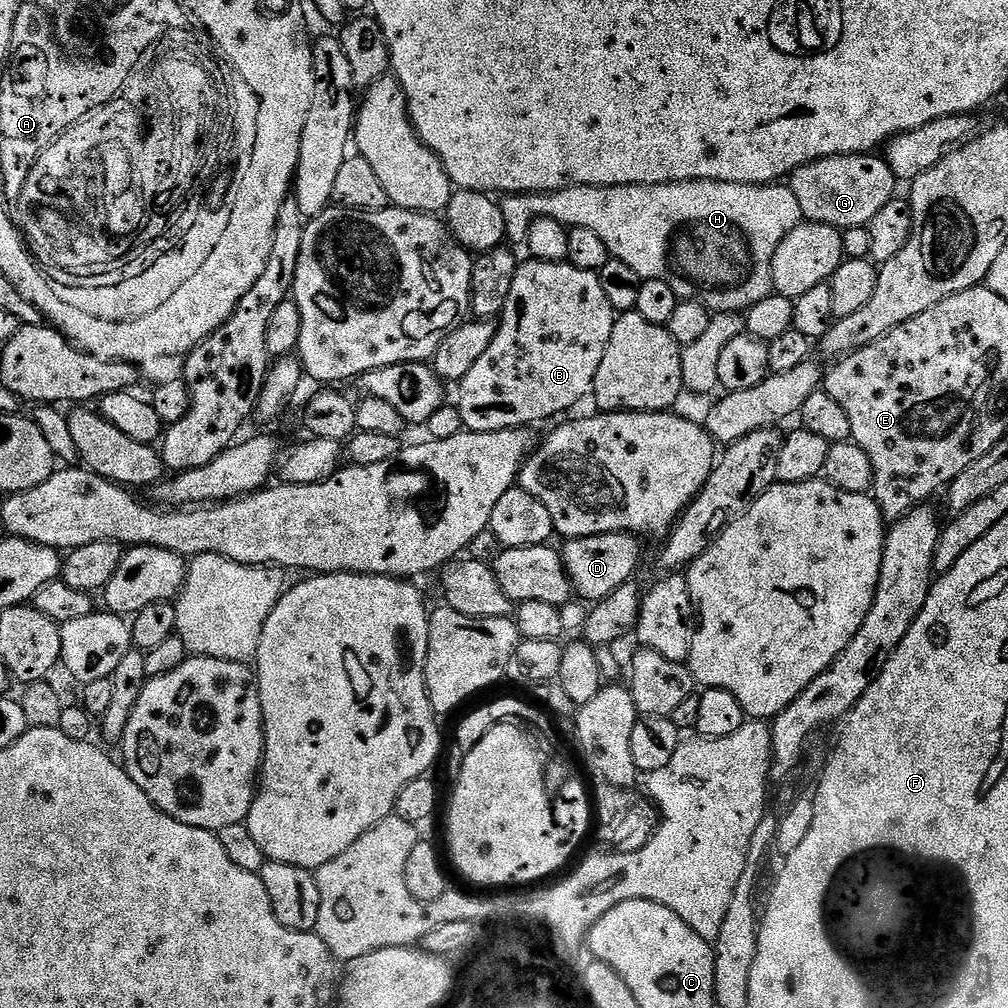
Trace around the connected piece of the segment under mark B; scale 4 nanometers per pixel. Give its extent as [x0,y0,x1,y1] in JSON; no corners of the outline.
[458,259,618,432]

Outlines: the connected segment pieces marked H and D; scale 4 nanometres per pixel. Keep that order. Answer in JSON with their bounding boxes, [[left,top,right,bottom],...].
[[499,180,804,394],[563,532,640,602]]

